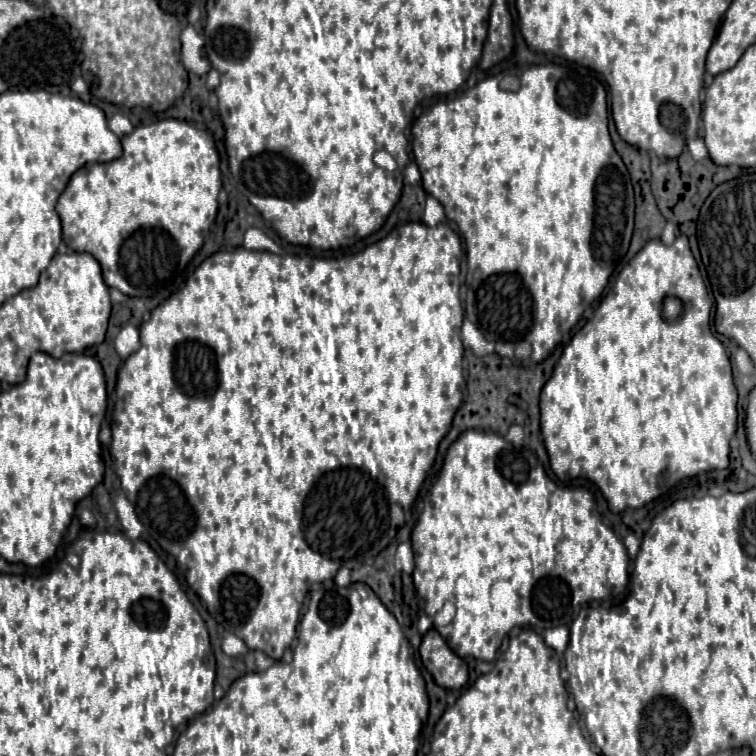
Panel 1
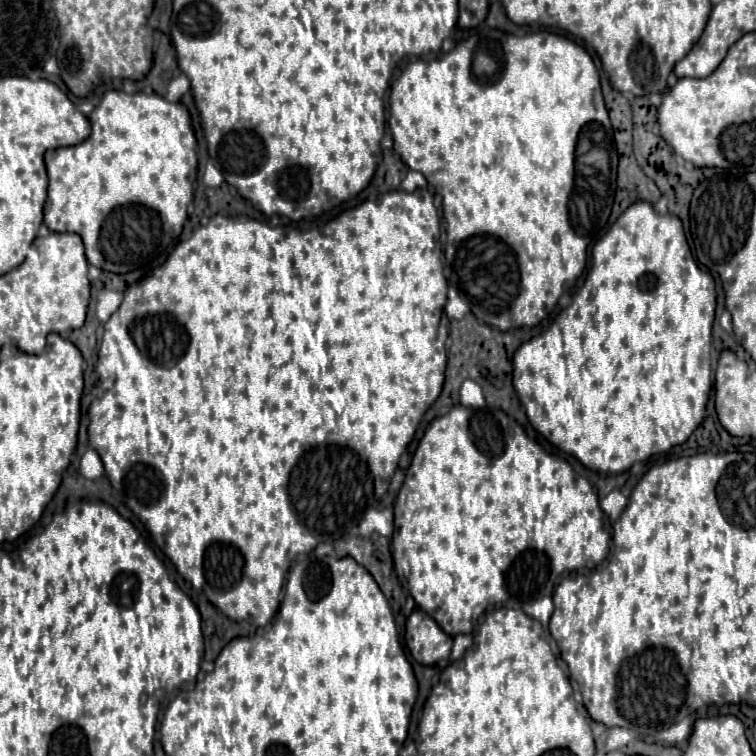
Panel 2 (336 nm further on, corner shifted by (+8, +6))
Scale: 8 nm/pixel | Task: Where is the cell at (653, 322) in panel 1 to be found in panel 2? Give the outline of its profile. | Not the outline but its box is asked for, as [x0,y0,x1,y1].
[514,202,716,474]

